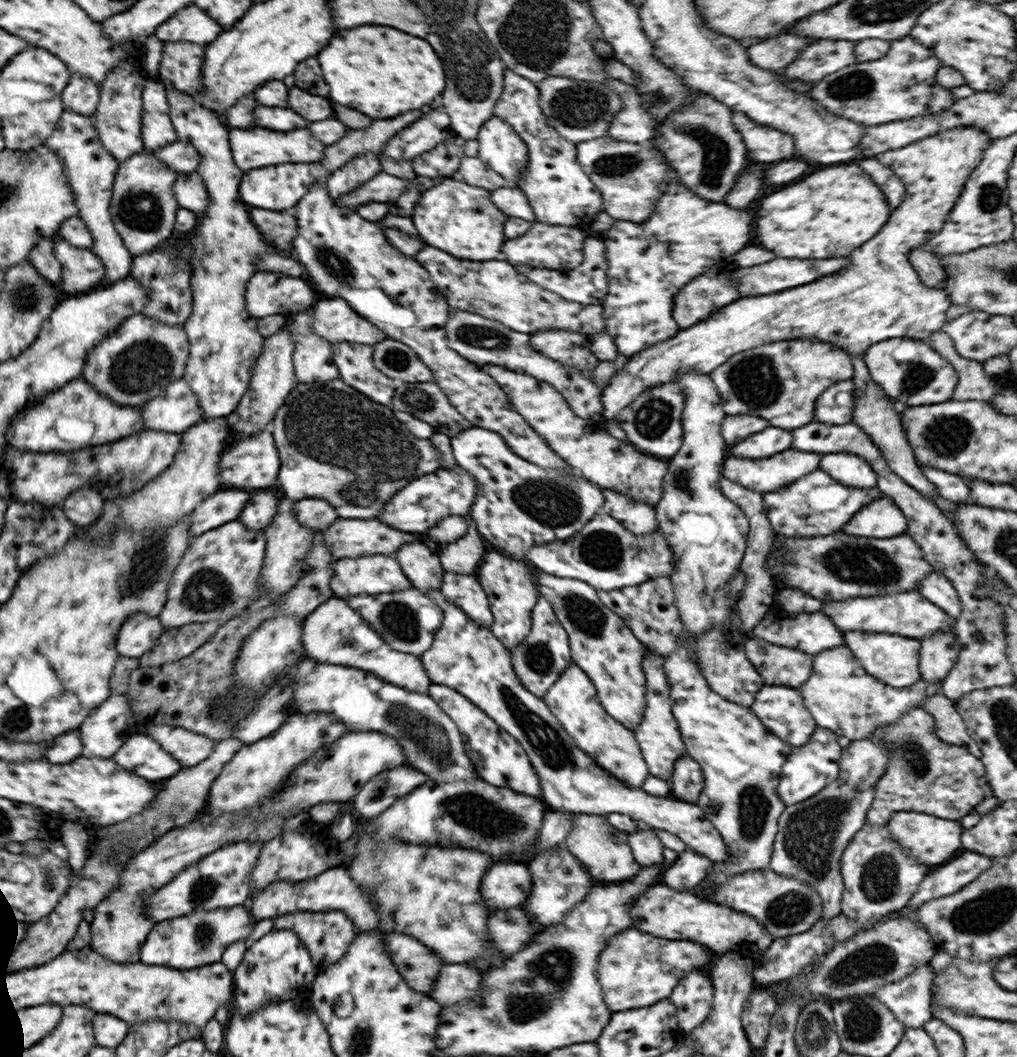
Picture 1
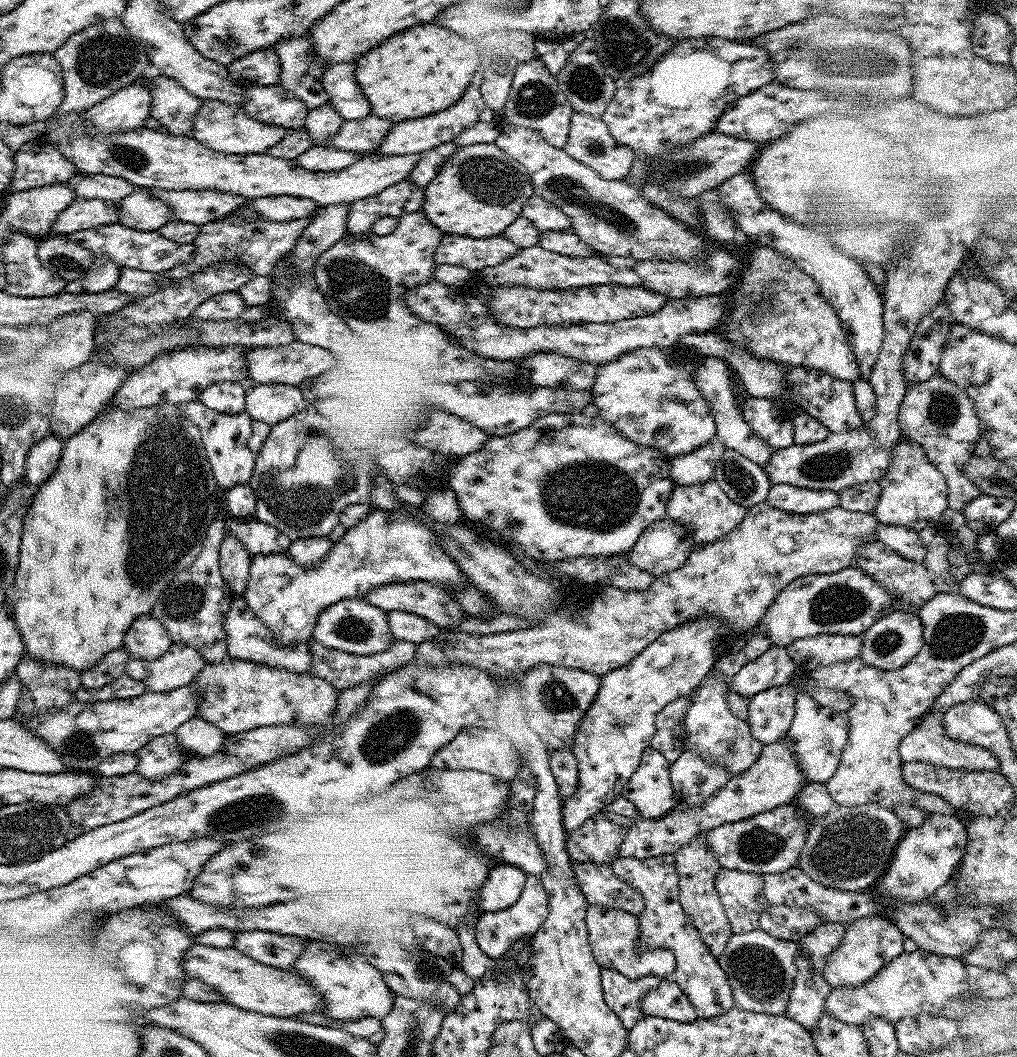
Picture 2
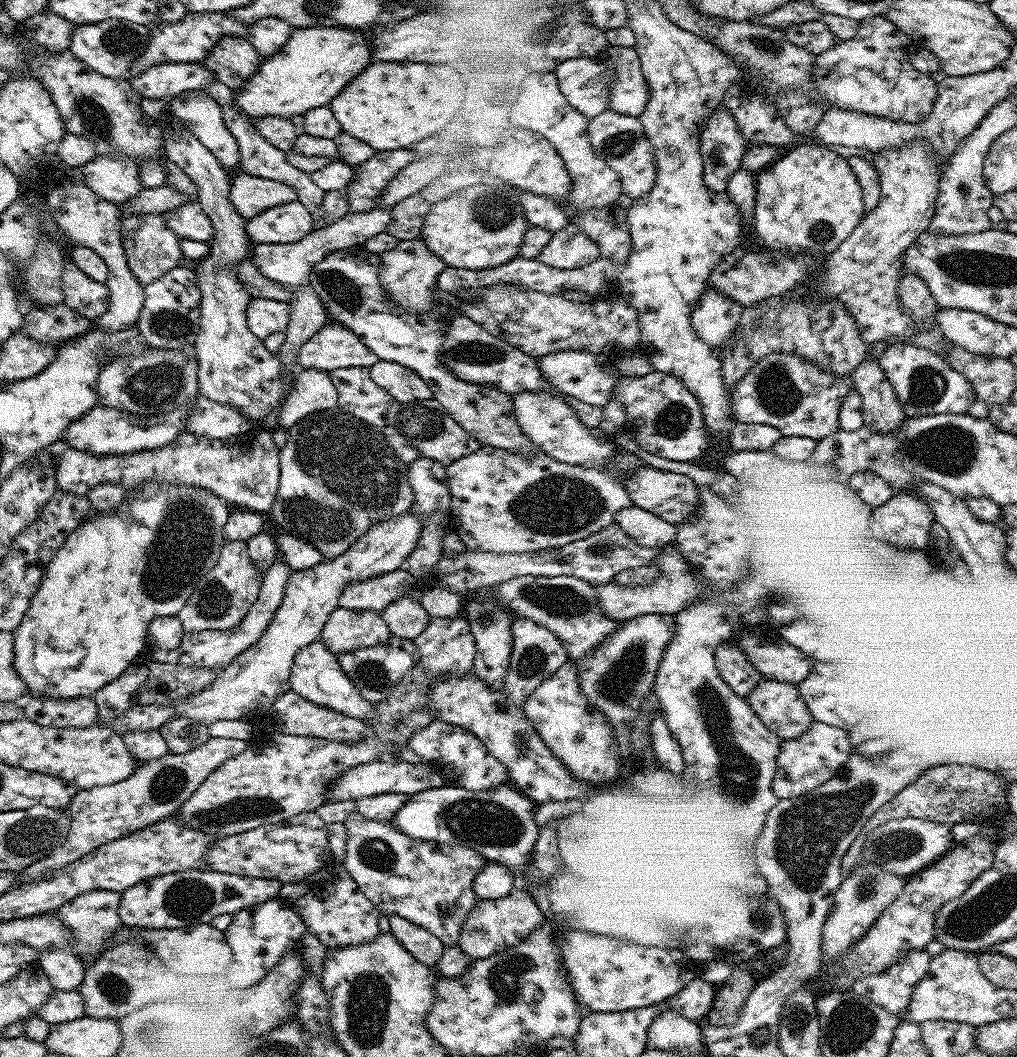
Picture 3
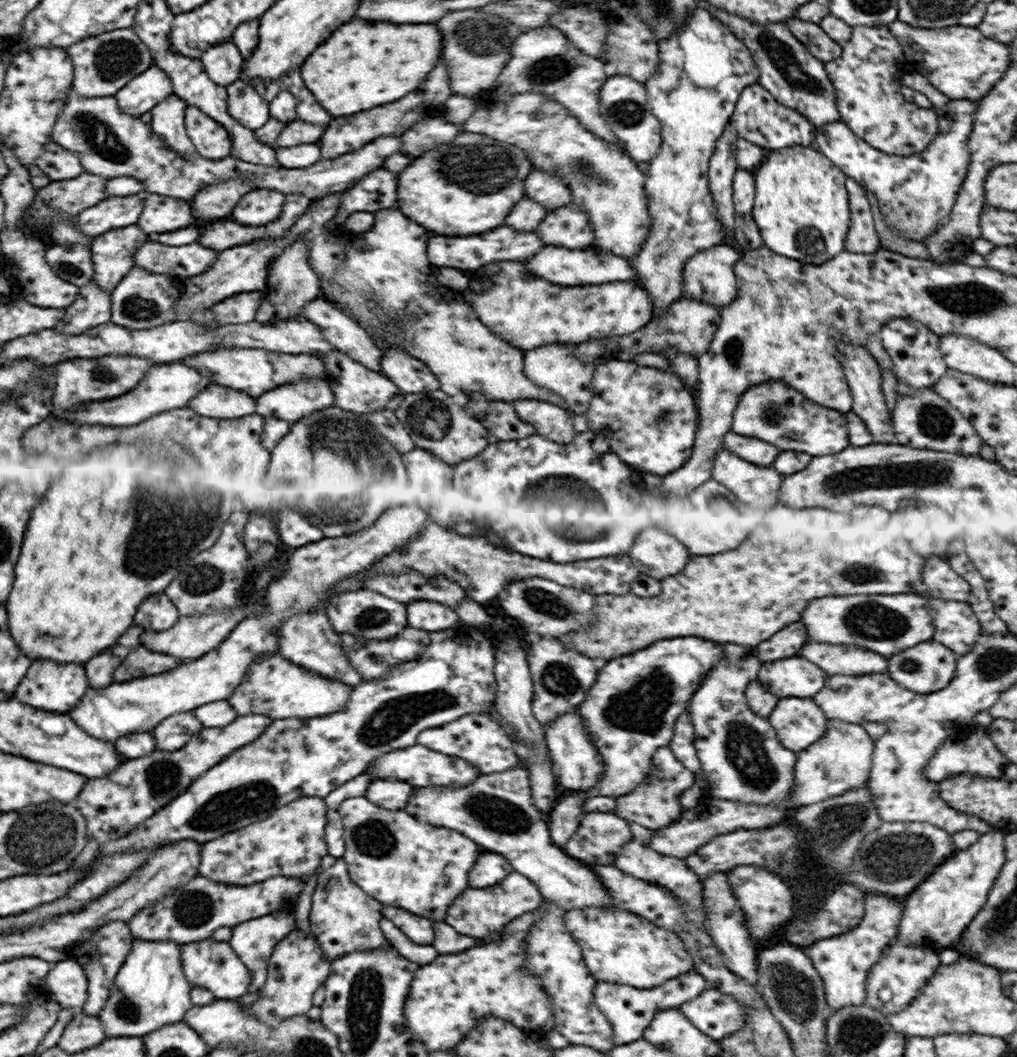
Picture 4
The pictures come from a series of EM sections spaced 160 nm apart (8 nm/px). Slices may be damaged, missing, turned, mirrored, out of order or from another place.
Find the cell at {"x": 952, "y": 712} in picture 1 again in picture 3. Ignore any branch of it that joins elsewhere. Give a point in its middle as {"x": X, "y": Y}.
{"x": 801, "y": 852}

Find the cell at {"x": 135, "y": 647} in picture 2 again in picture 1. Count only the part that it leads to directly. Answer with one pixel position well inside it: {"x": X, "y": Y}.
{"x": 138, "y": 636}

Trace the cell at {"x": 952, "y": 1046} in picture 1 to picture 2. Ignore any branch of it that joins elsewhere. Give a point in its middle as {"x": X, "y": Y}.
{"x": 922, "y": 1035}

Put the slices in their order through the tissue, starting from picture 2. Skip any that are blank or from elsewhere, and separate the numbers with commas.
2, 4, 3, 1

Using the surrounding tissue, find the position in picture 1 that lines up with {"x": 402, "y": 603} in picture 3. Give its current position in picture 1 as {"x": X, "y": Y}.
{"x": 420, "y": 560}

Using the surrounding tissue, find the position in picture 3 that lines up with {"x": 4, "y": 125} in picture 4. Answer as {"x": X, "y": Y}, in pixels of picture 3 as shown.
{"x": 7, "y": 112}

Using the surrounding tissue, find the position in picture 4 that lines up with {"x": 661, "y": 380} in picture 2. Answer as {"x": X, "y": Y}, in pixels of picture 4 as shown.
{"x": 635, "y": 406}

